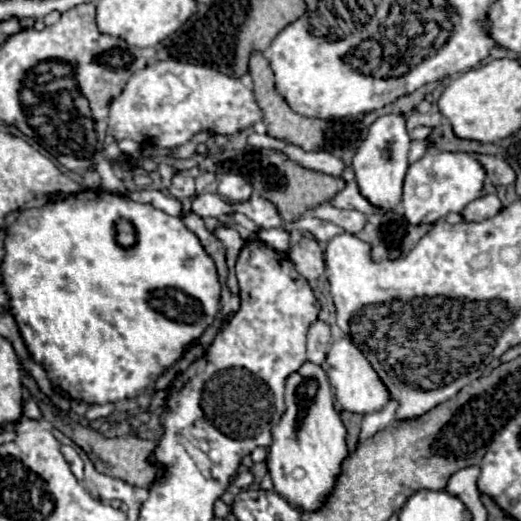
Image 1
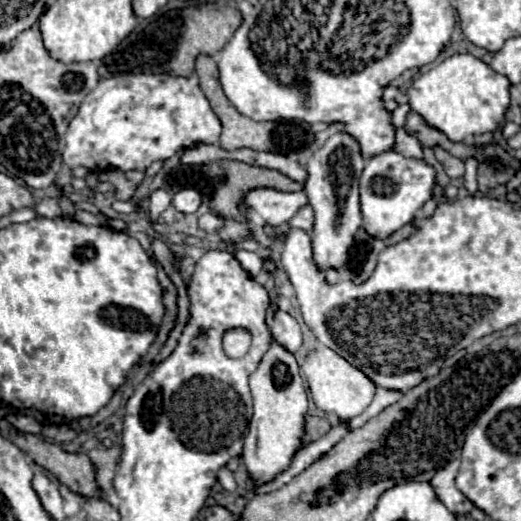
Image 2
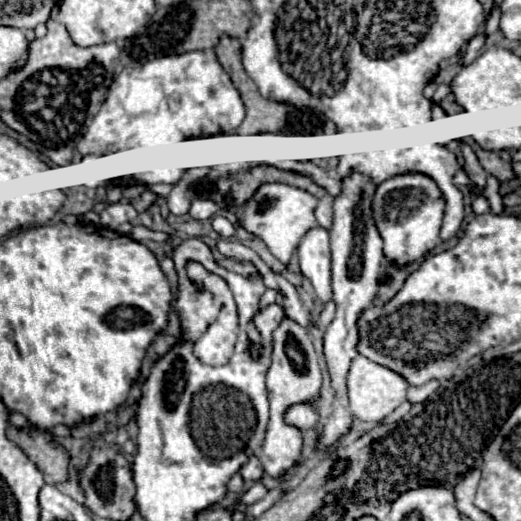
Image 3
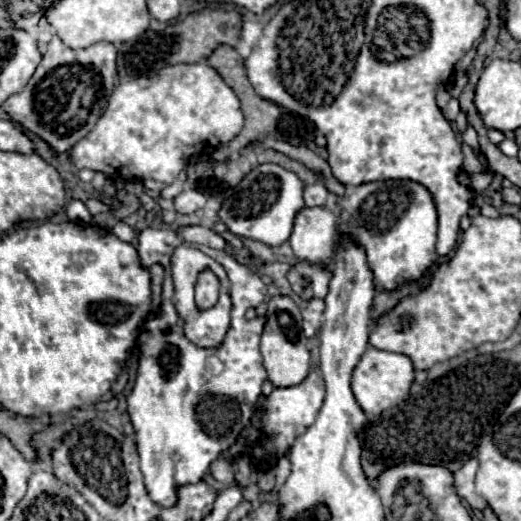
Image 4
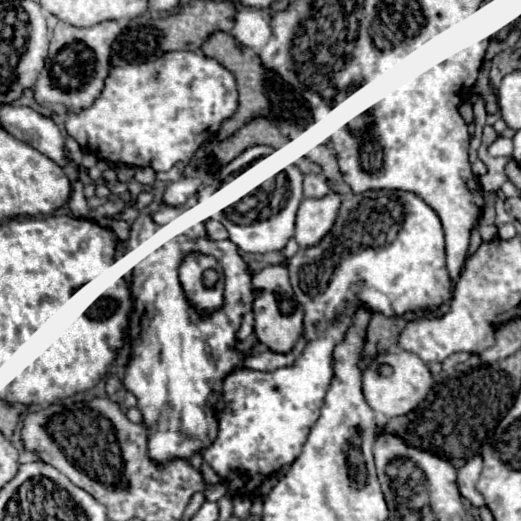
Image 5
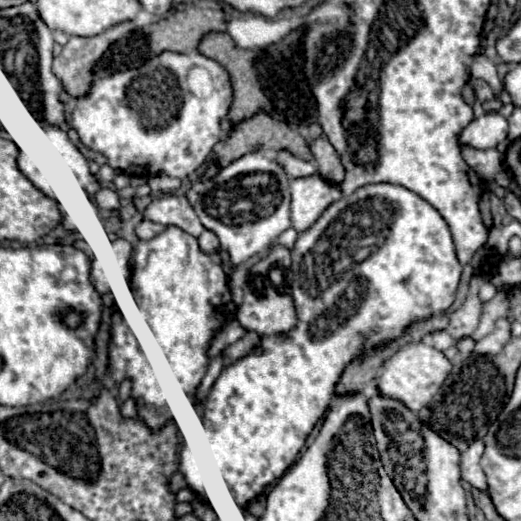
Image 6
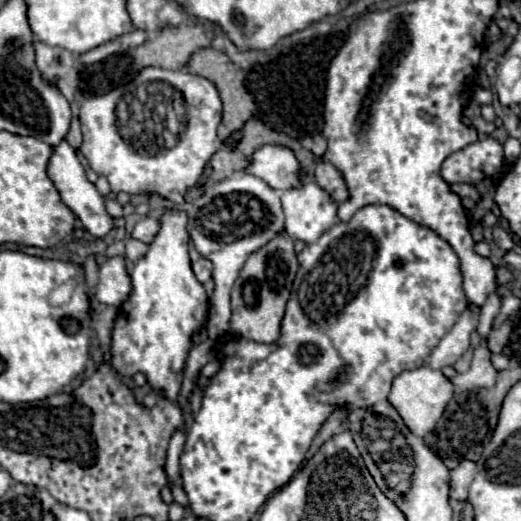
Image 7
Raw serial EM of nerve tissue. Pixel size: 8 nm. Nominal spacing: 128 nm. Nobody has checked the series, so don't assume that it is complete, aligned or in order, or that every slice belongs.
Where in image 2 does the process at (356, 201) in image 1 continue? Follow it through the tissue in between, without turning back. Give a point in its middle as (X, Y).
(276, 208)

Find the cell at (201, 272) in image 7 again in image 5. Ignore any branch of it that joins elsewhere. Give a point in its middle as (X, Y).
(215, 231)

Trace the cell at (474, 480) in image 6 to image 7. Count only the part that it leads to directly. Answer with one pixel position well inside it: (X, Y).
(463, 476)

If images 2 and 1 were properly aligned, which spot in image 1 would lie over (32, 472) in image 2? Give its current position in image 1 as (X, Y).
(56, 449)

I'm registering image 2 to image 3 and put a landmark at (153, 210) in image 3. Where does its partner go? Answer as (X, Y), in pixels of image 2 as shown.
(128, 204)

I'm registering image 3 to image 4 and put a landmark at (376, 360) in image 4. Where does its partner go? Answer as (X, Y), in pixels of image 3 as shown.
(377, 367)

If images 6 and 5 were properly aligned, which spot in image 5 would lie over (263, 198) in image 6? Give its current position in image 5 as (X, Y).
(266, 201)

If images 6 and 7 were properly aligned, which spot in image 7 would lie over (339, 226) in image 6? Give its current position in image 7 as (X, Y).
(338, 248)

